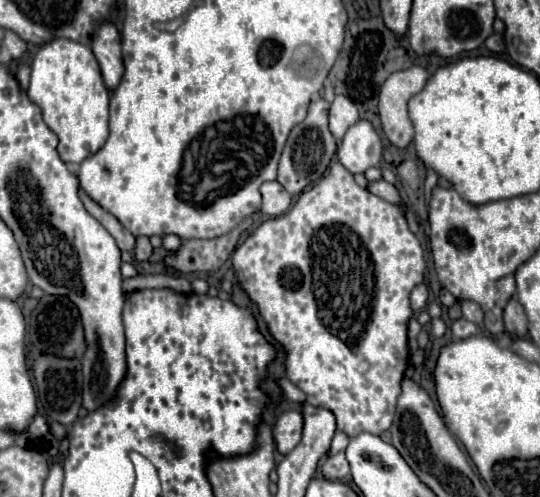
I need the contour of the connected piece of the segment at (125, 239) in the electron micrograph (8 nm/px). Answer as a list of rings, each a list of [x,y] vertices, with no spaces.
[[[80,188],[80,200],[84,202],[86,210],[112,234],[112,238],[116,240],[116,244],[118,244],[120,250],[132,250],[136,246],[136,238],[110,212],[106,212],[104,208],[100,208],[82,188]]]

